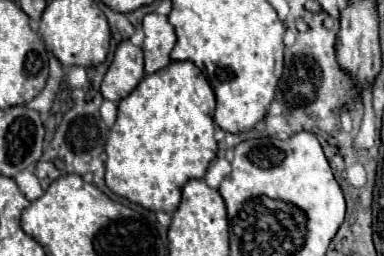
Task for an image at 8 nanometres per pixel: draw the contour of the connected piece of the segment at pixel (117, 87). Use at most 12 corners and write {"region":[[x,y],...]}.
{"region":[[116,47],[102,79],[104,99],[118,103],[144,77],[142,49]]}

